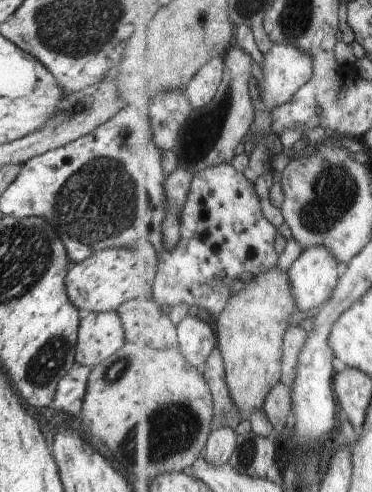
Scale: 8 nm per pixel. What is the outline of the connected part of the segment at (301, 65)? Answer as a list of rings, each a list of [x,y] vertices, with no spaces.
[[[275,45],[264,55],[262,101],[273,113],[294,101],[299,91],[315,77],[315,59],[297,45]]]

